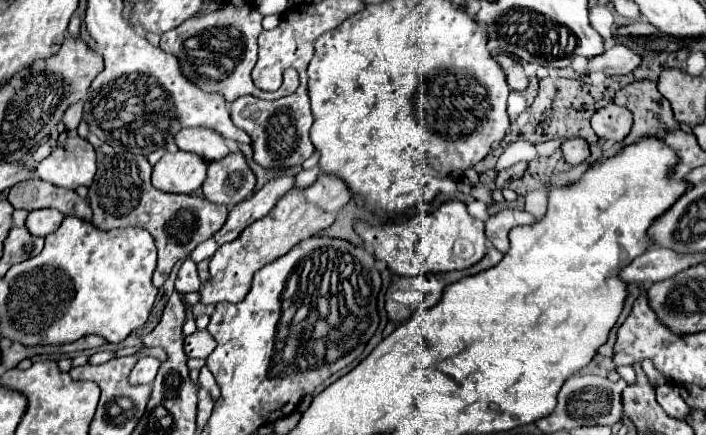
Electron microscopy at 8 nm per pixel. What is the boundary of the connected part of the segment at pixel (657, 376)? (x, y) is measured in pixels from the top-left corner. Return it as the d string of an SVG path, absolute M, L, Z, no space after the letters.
M644 361L642 363L642 369L646 371L646 375L648 375L648 379L654 383L654 385L664 385L664 383L668 383L666 379L664 379L664 375L652 365L652 363L648 363L648 361Z

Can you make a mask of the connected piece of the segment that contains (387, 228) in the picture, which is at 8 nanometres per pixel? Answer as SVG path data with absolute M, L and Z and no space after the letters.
M450 199L434 213L418 213L404 223L389 221L379 227L364 221L354 221L354 229L368 249L372 245L376 259L386 261L392 273L408 277L472 267L486 255L488 249L484 221L474 219L468 213L466 203L460 199Z

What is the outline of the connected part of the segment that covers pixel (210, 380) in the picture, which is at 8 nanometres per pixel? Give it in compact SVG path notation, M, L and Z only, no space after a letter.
M206 365L200 369L200 379L198 379L198 385L200 385L200 387L208 387L208 389L210 389L212 399L218 399L218 397L220 397L220 387L218 387L218 383L216 383L214 375L210 373L210 369L208 369Z

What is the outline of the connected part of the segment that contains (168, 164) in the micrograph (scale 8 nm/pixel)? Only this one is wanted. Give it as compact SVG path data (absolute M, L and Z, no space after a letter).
M188 151L164 153L154 165L152 185L166 193L194 193L206 179L206 161Z

